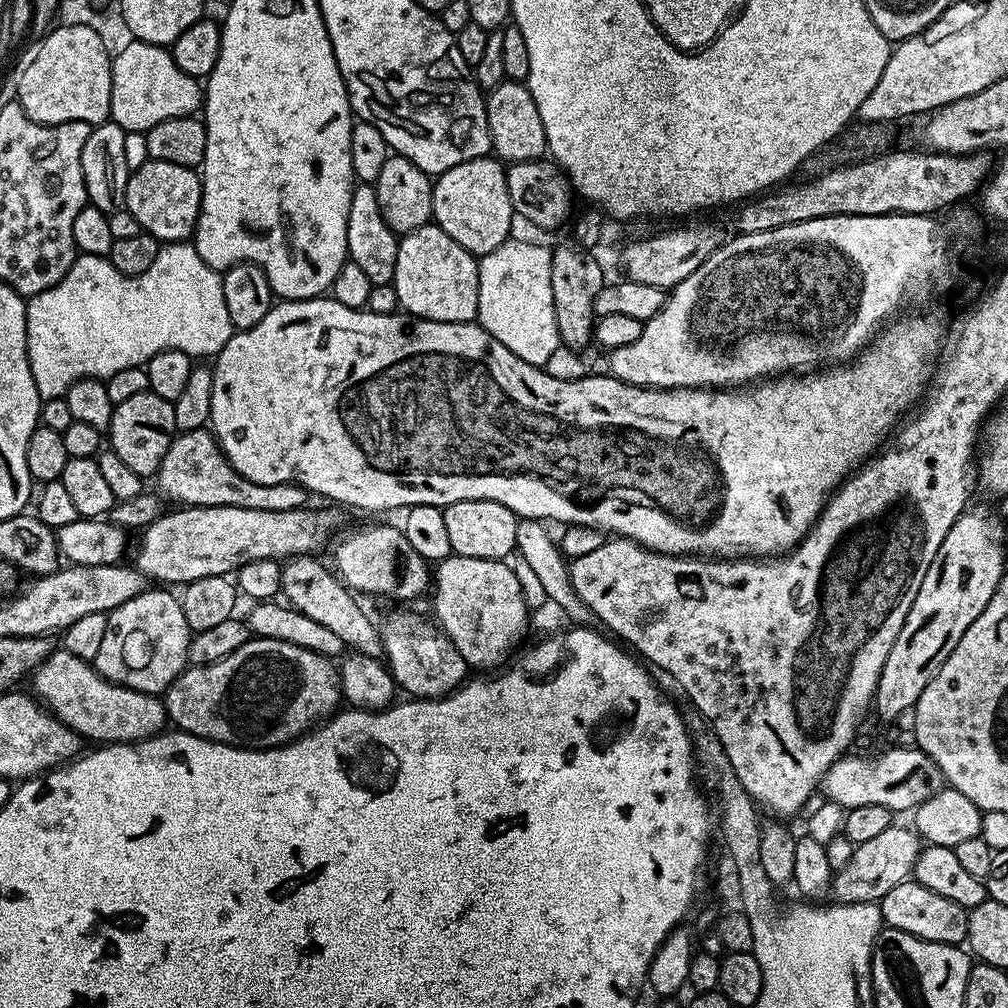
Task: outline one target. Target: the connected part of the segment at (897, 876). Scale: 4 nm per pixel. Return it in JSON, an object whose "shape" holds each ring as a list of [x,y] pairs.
{"shape":[[[893,826],[882,830],[875,838],[855,845],[846,866],[835,869],[830,896],[837,904],[874,904],[890,894],[894,886],[905,883],[913,875],[916,860],[922,851],[922,841],[911,827]]]}

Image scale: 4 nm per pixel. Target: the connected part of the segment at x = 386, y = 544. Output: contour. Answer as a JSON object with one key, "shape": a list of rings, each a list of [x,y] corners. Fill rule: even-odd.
{"shape":[[[372,524],[369,528],[360,528],[357,532],[348,532],[336,544],[332,556],[336,559],[334,571],[353,593],[365,592],[368,596],[389,596],[392,600],[416,600],[430,588],[430,564],[410,546],[406,534],[396,525]]]}

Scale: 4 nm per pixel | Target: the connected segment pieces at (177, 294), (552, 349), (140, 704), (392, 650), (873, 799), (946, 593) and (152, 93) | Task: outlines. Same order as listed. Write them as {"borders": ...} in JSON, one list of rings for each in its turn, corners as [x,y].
{"borders":[[[[168,242],[161,247],[158,258],[154,258],[154,266],[146,270],[146,274],[137,276],[124,276],[118,270],[114,270],[112,263],[102,256],[77,255],[76,260],[70,266],[68,273],[57,282],[50,290],[42,290],[36,296],[27,297],[26,300],[26,350],[30,358],[30,370],[34,374],[34,386],[38,386],[38,394],[41,401],[58,400],[67,394],[70,386],[79,380],[85,380],[91,376],[97,378],[107,378],[118,374],[118,370],[130,370],[147,365],[154,354],[158,354],[167,348],[177,348],[188,356],[199,358],[208,356],[214,358],[230,342],[234,335],[234,329],[230,322],[230,310],[226,310],[226,294],[222,294],[223,275],[217,269],[206,266],[202,258],[198,258],[198,250],[192,242]]],[[[510,238],[497,250],[479,257],[479,300],[477,323],[502,343],[512,354],[536,367],[545,367],[547,361],[561,347],[557,319],[554,318],[554,296],[551,293],[552,248],[526,240]]],[[[53,650],[37,666],[30,683],[36,687],[35,699],[70,730],[74,731],[85,741],[96,740],[101,745],[133,744],[135,740],[145,740],[151,736],[158,736],[165,731],[169,723],[168,712],[164,709],[163,699],[150,692],[130,690],[121,684],[115,684],[96,673],[95,667],[82,658],[74,658],[74,654],[63,650]]],[[[392,612],[385,618],[380,628],[380,641],[384,643],[383,659],[392,673],[395,685],[401,693],[417,700],[437,700],[440,696],[451,696],[465,680],[469,679],[468,663],[458,654],[458,650],[435,623],[423,620],[414,612]]],[[[888,748],[881,756],[867,760],[864,754],[845,754],[835,760],[821,778],[818,788],[825,799],[836,803],[840,810],[858,806],[886,806],[894,814],[911,813],[919,804],[926,802],[940,788],[945,787],[944,775],[938,766],[920,748]]],[[[984,506],[967,509],[947,532],[938,554],[922,578],[918,595],[879,676],[874,712],[882,721],[890,722],[915,707],[930,678],[953,652],[970,623],[982,614],[998,582],[1006,574],[1005,540],[1003,520]]],[[[134,39],[122,54],[111,59],[110,120],[125,133],[143,134],[158,126],[158,122],[166,122],[166,118],[182,118],[201,111],[204,102],[201,81],[179,68],[167,47]]]]}

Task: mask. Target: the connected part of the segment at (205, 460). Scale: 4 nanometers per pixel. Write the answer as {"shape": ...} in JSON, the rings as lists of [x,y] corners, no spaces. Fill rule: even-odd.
{"shape":[[[207,427],[180,432],[170,442],[166,458],[162,458],[154,483],[159,495],[176,506],[209,508],[210,506],[242,506],[246,510],[294,510],[309,503],[310,494],[299,484],[262,486],[250,482],[224,457],[224,451]]]}

